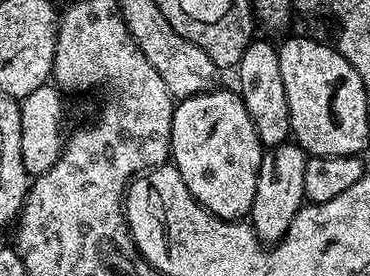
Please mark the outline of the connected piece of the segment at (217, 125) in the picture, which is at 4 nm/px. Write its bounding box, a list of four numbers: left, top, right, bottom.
[169,89,263,221]

